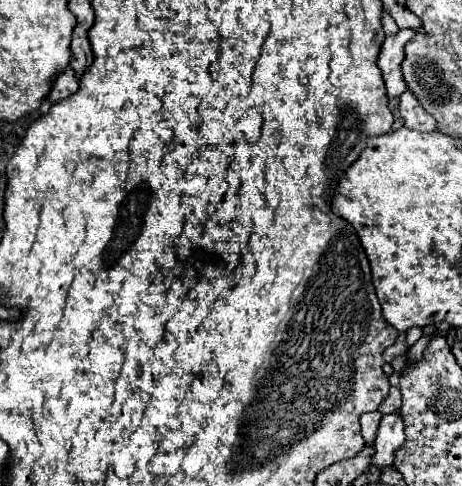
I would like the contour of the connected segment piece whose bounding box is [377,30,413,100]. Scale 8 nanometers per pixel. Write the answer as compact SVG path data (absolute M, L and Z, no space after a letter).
M401 30L395 36L387 36L381 54L379 54L379 68L383 72L383 80L387 86L387 98L393 100L399 96L407 86L401 74L401 64L405 60L405 44L413 38L413 30Z

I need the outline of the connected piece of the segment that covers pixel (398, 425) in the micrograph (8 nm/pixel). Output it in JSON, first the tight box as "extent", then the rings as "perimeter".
{"extent":[371,414,405,468],"perimeter":[[[385,414],[381,418],[379,430],[373,440],[375,454],[371,458],[371,464],[379,466],[379,468],[391,466],[395,460],[395,452],[403,446],[403,442],[405,442],[403,418],[399,414]]]}

